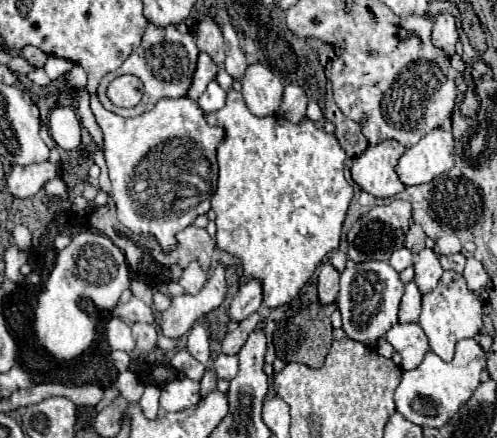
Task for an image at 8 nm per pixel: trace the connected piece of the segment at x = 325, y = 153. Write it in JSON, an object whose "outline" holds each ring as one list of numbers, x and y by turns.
{"outline":[[230,90,226,106,218,112,206,114,206,120,226,130,226,138,218,146,220,172,218,188,212,198,218,228,216,244,242,260,248,278,262,280,266,306,276,308,288,304,314,274,320,260,340,244,342,222,352,200,352,186,344,178,346,152,334,134,324,132,322,120,292,124,282,116,258,118,248,110,242,94,236,90]]}

